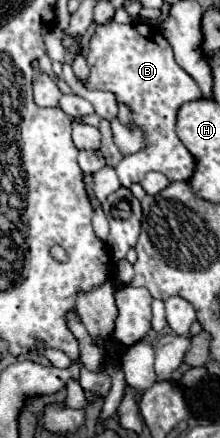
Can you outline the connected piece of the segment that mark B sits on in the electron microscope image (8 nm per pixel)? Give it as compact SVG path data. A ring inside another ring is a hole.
M110 21L106 25L98 25L90 39L86 59L90 67L90 81L86 87L114 93L118 103L130 107L132 123L144 131L144 151L124 157L116 167L118 179L124 187L140 183L150 171L160 171L170 181L186 181L192 177L196 167L192 153L178 139L174 127L178 109L188 101L200 99L202 93L196 81L174 61L172 45L162 37L162 33L160 43L156 43L154 33L156 27L150 23L120 25Z

